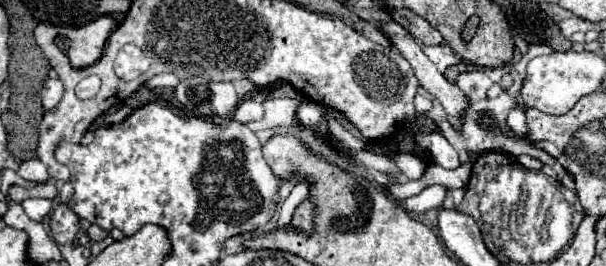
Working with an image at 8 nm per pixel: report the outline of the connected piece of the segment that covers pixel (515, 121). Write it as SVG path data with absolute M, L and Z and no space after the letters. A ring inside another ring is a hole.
M514 108L514 110L510 110L510 114L508 114L508 126L512 128L512 132L514 134L520 134L520 136L524 136L526 134L526 130L528 130L528 126L526 126L526 118L524 118L524 110L518 110L518 108Z

